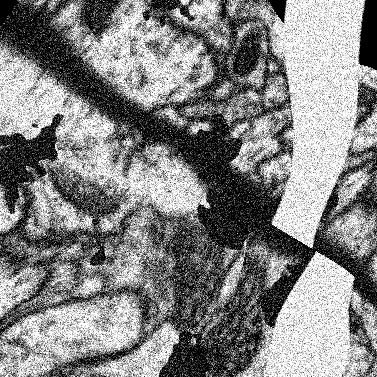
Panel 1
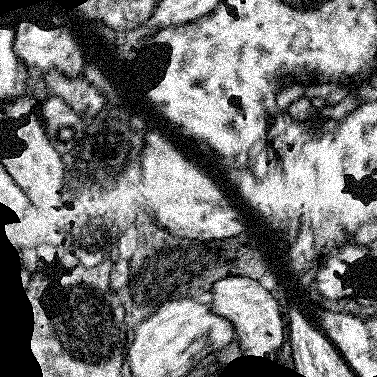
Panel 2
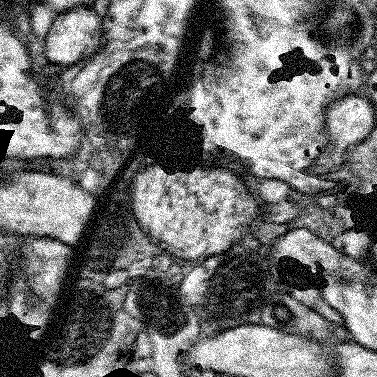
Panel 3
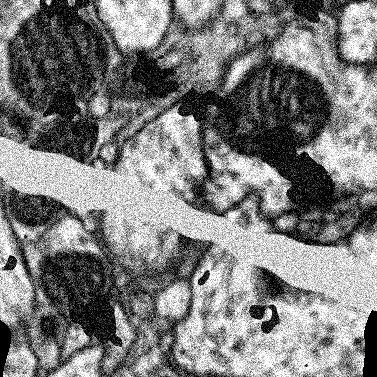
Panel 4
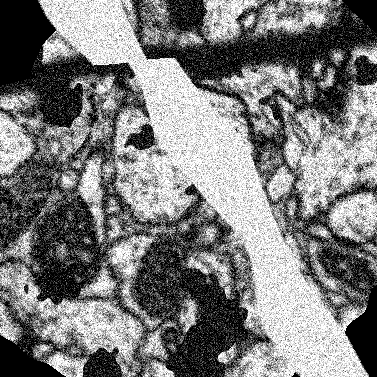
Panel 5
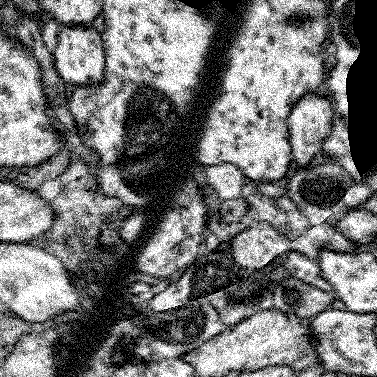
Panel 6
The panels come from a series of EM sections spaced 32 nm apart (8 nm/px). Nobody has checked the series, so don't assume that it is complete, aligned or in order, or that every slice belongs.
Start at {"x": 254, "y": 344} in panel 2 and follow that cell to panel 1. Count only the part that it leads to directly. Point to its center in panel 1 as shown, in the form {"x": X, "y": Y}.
{"x": 21, "y": 351}

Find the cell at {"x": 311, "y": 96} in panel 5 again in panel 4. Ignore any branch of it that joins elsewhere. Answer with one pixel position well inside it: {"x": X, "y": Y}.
{"x": 287, "y": 224}

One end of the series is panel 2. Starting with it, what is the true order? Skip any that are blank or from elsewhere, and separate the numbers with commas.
2, 3, 1, 6, 4, 5

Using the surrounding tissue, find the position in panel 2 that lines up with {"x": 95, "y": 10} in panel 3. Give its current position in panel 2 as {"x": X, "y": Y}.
{"x": 359, "y": 246}

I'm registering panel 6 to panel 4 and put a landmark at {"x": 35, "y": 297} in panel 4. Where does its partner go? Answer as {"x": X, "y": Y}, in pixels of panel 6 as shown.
{"x": 268, "y": 310}

